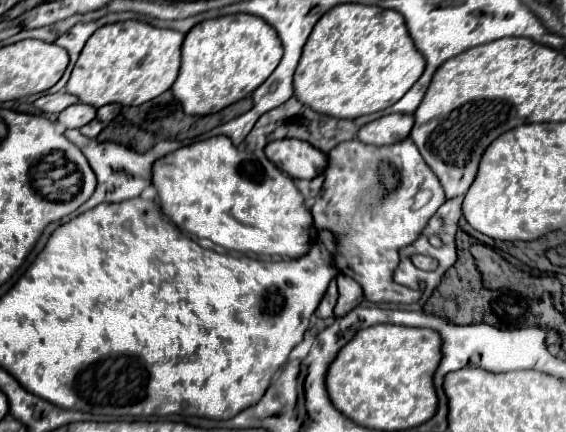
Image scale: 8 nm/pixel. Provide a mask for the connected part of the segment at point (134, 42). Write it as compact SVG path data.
M125 20L101 26L85 44L65 92L71 92L83 104L101 108L119 102L139 106L169 90L179 74L181 44L185 34L169 28L155 28L143 20Z

